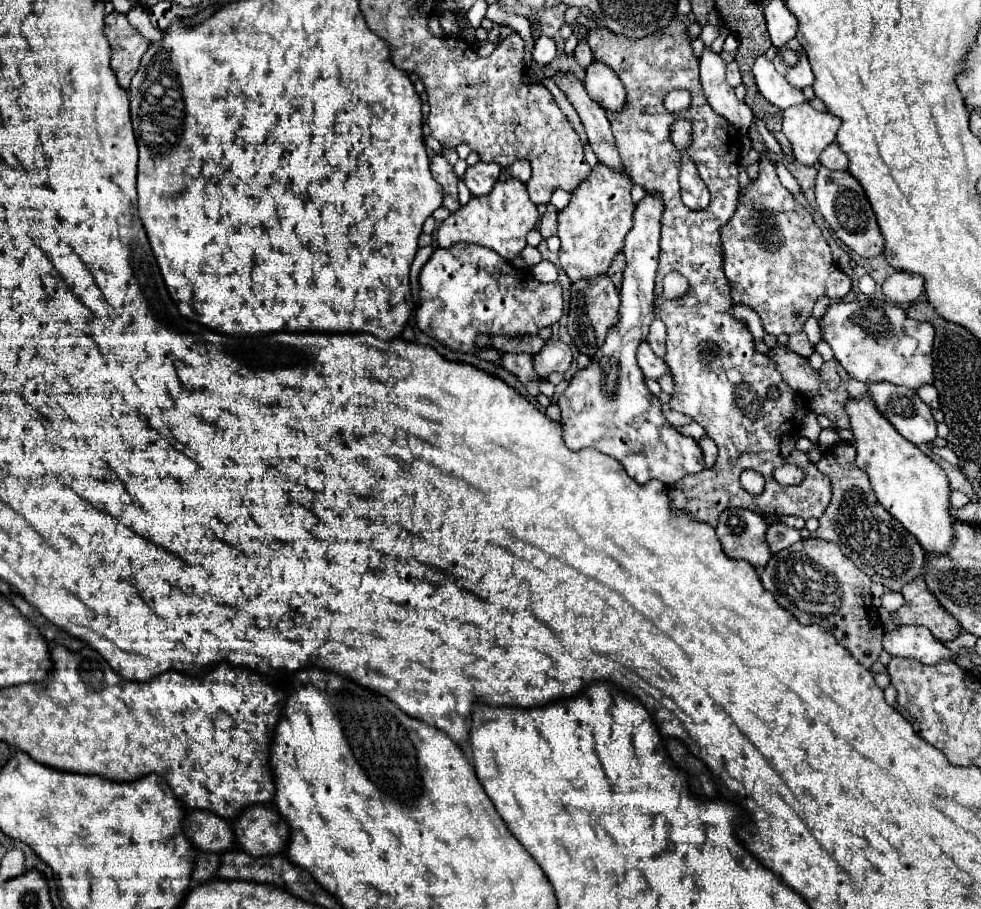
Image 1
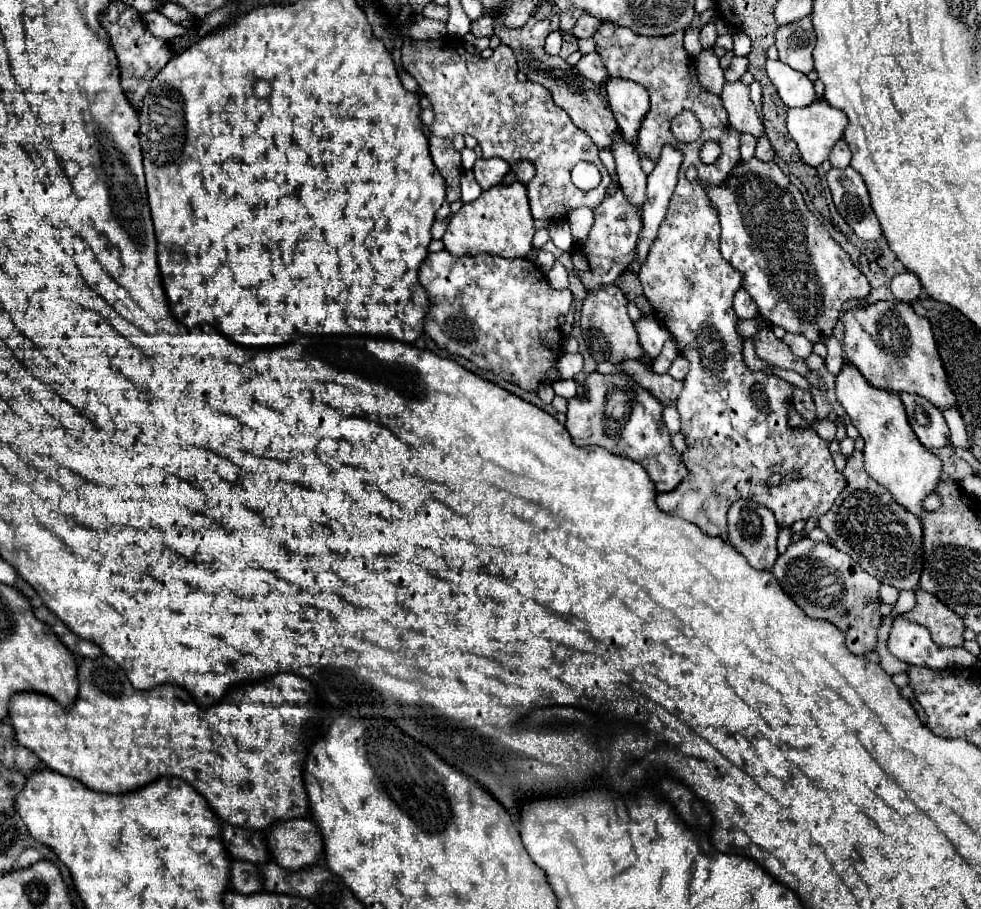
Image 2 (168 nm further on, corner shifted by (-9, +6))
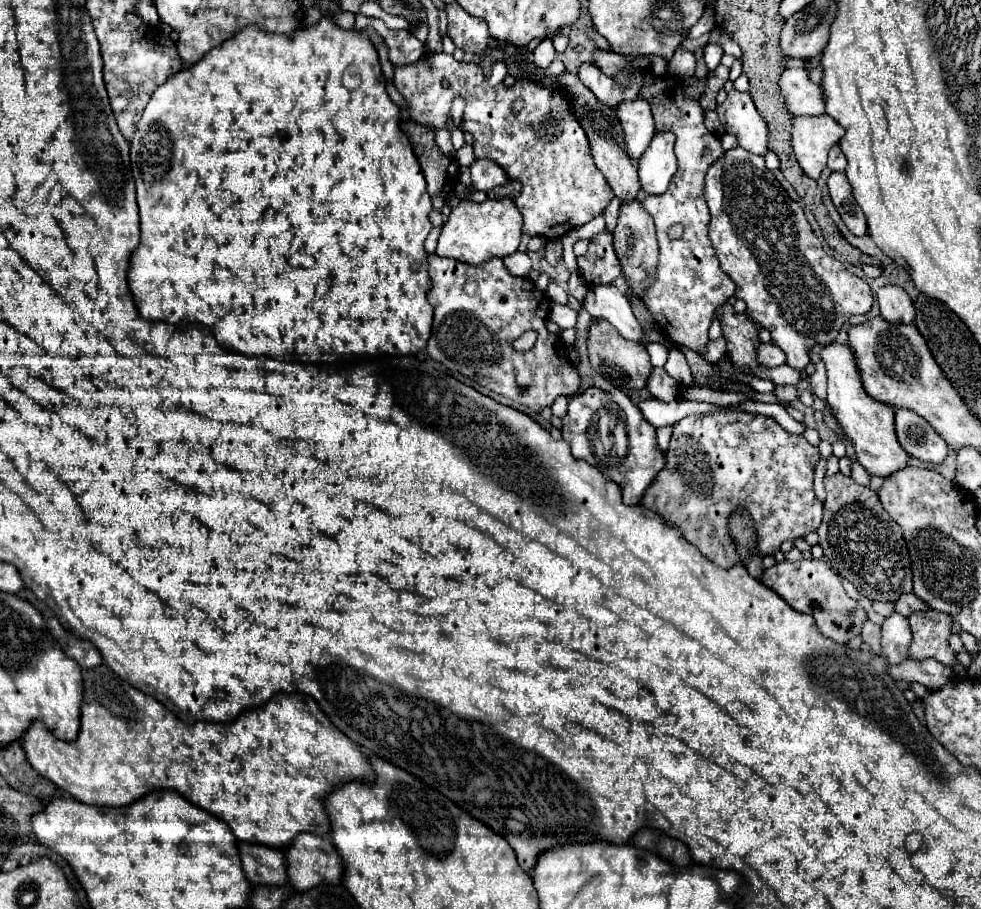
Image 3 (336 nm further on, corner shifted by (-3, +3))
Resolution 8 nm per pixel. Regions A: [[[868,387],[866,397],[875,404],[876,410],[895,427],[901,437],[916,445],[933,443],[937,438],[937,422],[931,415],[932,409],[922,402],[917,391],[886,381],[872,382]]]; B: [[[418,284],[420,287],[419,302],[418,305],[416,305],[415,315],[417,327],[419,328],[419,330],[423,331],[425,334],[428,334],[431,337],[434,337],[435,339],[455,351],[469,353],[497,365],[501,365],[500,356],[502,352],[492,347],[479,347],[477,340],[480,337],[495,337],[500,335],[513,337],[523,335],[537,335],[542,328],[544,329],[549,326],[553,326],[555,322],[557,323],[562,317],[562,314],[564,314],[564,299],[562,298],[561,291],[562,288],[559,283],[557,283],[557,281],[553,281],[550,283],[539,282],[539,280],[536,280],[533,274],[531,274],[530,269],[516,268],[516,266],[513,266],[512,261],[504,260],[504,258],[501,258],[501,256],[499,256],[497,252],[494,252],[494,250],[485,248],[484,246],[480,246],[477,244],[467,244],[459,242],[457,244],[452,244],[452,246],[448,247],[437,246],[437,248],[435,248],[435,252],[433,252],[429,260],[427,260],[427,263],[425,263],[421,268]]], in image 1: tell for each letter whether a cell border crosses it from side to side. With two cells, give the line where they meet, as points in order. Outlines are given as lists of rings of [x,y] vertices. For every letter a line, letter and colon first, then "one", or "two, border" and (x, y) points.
A: one
B: one

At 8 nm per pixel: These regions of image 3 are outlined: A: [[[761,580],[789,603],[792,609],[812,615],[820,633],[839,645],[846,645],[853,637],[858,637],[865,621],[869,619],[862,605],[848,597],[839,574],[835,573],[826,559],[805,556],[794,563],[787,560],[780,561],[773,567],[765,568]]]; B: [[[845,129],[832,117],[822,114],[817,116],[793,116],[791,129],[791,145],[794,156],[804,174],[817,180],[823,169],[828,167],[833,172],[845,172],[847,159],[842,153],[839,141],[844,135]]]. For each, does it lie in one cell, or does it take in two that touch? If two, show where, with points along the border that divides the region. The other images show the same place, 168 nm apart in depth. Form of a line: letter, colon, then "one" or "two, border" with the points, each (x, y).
A: one
B: two, border (838, 144), (835, 143), (829, 149), (826, 157), (827, 166)

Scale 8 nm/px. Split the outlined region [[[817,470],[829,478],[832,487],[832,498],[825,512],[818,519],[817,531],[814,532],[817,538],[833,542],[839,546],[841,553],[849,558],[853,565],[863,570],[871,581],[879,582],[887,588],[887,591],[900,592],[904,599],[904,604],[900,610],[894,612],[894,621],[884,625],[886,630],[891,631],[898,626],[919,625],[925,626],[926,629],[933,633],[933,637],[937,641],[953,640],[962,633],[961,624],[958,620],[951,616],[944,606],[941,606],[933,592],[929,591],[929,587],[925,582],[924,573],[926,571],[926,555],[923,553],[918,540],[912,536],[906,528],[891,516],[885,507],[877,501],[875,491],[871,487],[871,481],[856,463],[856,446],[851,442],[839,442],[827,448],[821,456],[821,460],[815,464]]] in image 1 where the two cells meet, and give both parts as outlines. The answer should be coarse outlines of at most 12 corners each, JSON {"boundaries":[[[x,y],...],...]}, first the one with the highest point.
{"boundaries":[[[841,441],[815,466],[831,501],[816,537],[887,591],[924,575],[921,545]],[[924,575],[900,591],[904,604],[884,625],[919,625],[937,641],[953,640],[961,624],[941,606]]]}

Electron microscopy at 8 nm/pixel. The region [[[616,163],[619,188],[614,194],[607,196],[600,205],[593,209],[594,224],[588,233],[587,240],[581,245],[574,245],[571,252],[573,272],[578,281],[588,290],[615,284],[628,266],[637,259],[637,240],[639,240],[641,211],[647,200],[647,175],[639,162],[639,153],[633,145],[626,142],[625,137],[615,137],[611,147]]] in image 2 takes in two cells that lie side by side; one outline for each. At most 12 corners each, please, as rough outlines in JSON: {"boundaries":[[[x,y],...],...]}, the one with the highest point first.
{"boundaries":[[[622,135],[611,151],[618,186],[640,214],[647,175],[640,154]],[[622,189],[593,209],[573,272],[588,290],[637,259],[641,215]]]}

